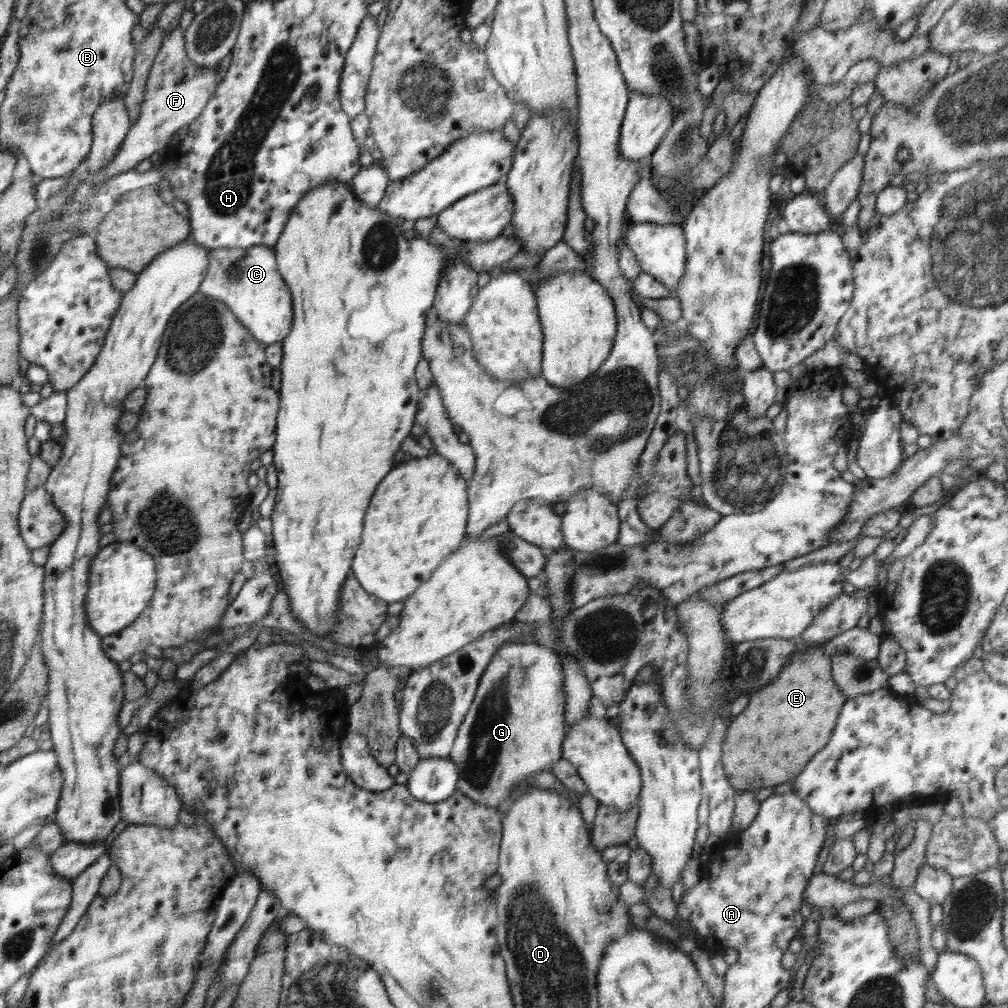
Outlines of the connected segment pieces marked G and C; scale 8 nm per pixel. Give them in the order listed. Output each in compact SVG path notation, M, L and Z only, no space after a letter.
M520 641L508 642L502 645L488 663L488 666L485 668L485 671L480 678L474 700L472 701L464 720L460 723L451 753L448 756L456 765L459 776L456 789L461 793L464 793L468 799L476 801L476 803L488 805L488 807L496 807L496 809L499 810L500 806L505 804L506 798L510 797L510 792L518 786L522 786L526 777L540 771L551 771L554 763L560 760L562 756L562 741L564 741L565 735L567 734L564 712L566 712L566 695L564 695L562 661L560 661L560 657L553 652L553 649L549 649L538 643L522 643Z
M266 245L251 248L218 248L209 250L208 272L199 292L224 304L236 315L252 337L264 346L282 342L292 327L294 312L291 292L277 270L275 252Z

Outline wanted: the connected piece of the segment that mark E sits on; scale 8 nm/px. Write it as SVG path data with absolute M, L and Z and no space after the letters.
M825 646L808 647L798 651L794 654L794 659L789 660L782 669L780 676L764 690L756 692L746 710L734 718L726 734L726 744L722 744L721 760L726 780L736 790L757 792L758 788L782 784L798 776L804 770L806 762L826 746L828 738L832 736L832 730L836 728L840 708L846 702L846 698L834 686L830 672L831 657Z

